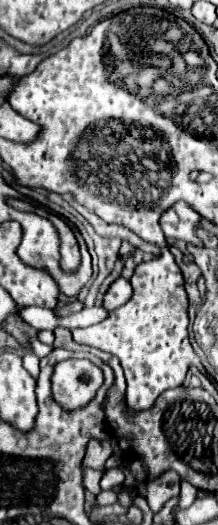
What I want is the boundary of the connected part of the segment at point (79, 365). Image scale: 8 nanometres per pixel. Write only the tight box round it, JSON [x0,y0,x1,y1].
[52,360,102,410]

